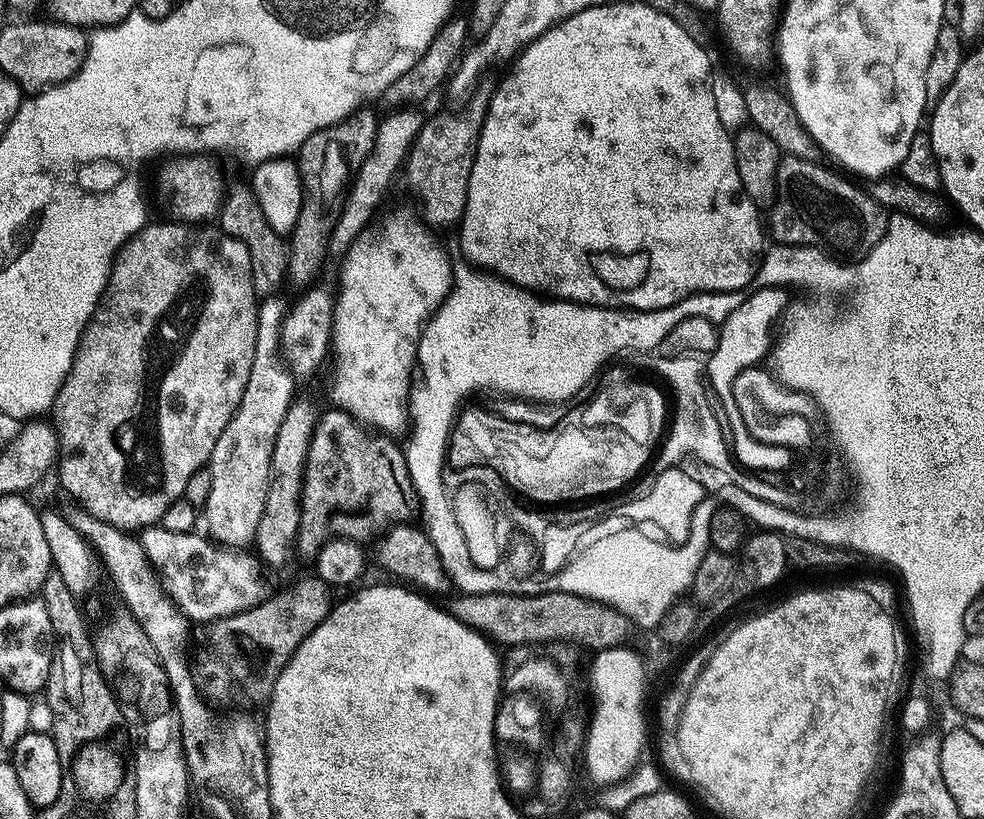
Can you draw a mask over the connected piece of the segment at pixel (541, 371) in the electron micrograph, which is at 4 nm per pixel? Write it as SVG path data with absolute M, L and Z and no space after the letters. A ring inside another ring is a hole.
M472 266L457 267L454 272L452 281L452 289L448 292L447 298L442 302L442 306L431 320L424 327L424 333L420 335L420 346L416 351L418 361L418 372L424 375L424 385L417 387L410 396L410 433L412 437L406 443L406 455L408 458L408 469L421 469L426 466L430 460L430 446L436 436L440 435L440 446L436 452L436 460L439 465L444 465L446 458L450 456L450 467L447 469L449 473L458 470L458 478L466 481L466 464L454 464L452 460L452 446L454 446L454 432L458 430L458 418L455 415L466 412L466 404L461 402L461 396L465 396L469 388L473 388L478 384L492 384L492 388L508 388L508 392L520 392L520 396L540 396L540 400L556 400L556 396L568 396L568 392L575 392L576 388L583 384L588 376L592 375L592 368L596 368L596 364L600 364L600 360L604 360L604 356L611 355L616 349L623 347L648 348L648 344L656 344L668 328L676 324L680 317L686 316L688 312L706 312L713 319L719 319L724 316L724 312L728 312L728 308L732 308L732 304L736 304L736 300L740 300L740 291L738 292L701 292L695 296L687 296L686 299L680 300L674 306L669 308L655 308L652 312L638 312L635 310L621 310L618 308L598 308L590 304L574 304L570 300L558 300L555 298L545 298L543 295L537 294L529 289L520 288L516 284L502 282L500 277L495 274L485 274L483 271L477 270Z

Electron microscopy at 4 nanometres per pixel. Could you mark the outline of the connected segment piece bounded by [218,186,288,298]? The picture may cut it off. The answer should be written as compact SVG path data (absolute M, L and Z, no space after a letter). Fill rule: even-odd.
M251 187L236 188L225 195L218 213L218 227L227 236L241 240L250 254L250 270L257 297L269 298L277 295L280 287L286 284L288 274L288 246L285 237L270 230L270 222L262 214L262 206L258 206L258 198Z

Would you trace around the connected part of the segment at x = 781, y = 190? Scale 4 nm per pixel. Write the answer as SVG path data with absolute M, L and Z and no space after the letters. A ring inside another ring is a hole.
M784 156L778 166L778 174L776 175L776 198L770 205L772 211L772 228L770 224L770 236L776 244L811 244L821 250L827 250L829 253L835 254L840 258L859 258L868 255L874 246L880 244L880 240L888 232L890 223L889 213L885 210L880 203L872 197L871 191L859 188L856 184L851 184L844 176L839 176L836 172L831 172L828 168L823 168L820 162L816 160L803 160L797 156Z

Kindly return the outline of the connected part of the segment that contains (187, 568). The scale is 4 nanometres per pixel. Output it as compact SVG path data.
M163 526L145 529L140 539L150 563L160 571L163 583L165 580L174 604L195 623L208 624L248 611L270 594L263 561L253 553L226 549L198 532L174 534Z

